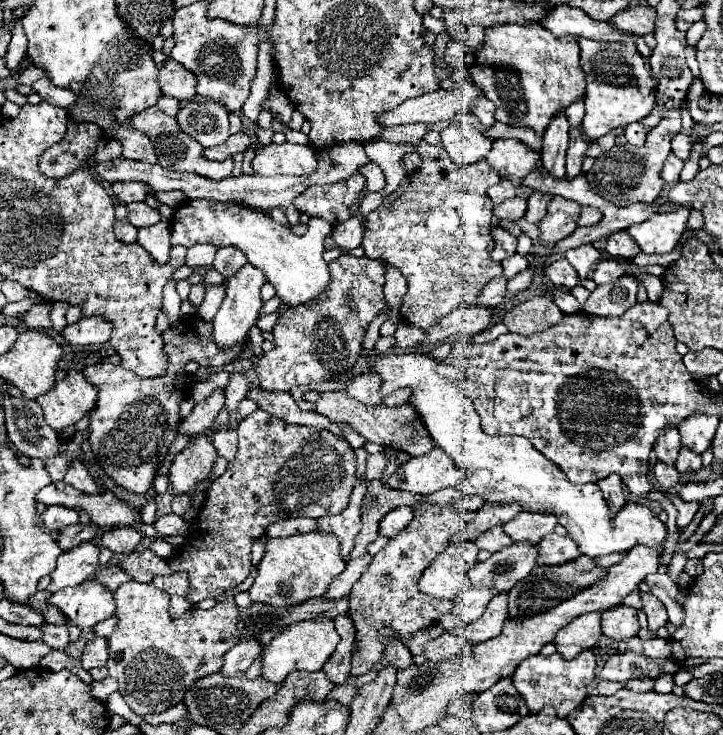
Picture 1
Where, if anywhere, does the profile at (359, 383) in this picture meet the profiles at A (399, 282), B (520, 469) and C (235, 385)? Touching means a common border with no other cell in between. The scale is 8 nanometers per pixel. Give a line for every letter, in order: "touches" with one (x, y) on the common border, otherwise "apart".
A: apart
B: touches (379, 383)
C: apart

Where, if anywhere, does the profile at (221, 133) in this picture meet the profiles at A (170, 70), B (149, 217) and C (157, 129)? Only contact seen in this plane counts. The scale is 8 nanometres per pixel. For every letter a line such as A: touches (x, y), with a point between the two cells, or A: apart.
A: touches (188, 100)
B: apart
C: touches (187, 134)

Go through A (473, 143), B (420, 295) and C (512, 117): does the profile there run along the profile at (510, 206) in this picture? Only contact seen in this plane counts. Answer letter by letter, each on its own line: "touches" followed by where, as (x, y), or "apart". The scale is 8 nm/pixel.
A: apart
B: touches (492, 214)
C: apart

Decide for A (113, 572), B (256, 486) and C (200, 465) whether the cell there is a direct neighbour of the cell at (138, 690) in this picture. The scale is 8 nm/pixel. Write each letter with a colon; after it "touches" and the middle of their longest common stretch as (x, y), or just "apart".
A: touches (122, 584)
B: touches (141, 581)
C: apart

